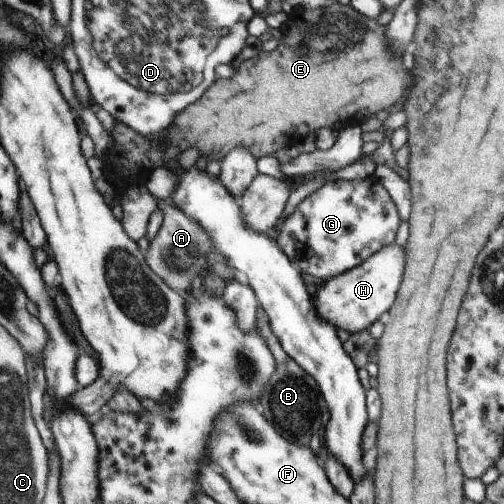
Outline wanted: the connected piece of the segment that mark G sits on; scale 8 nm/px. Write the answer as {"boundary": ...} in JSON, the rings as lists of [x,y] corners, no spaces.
{"boundary":[[[375,176],[350,181],[335,179],[325,181],[320,188],[297,204],[295,211],[279,224],[276,244],[301,273],[326,281],[342,272],[351,271],[354,266],[375,255],[380,248],[390,245],[395,238],[397,226],[399,218],[396,206]]]}

